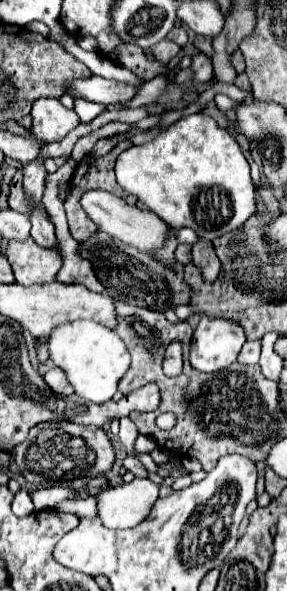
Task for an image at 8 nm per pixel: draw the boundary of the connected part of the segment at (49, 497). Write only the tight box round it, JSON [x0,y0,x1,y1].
[31,485,75,510]

